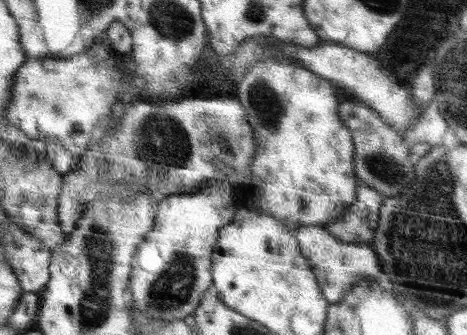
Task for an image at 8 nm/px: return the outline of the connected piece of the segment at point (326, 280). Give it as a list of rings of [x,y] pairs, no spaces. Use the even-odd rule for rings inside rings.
[[[303,226],[295,232],[299,251],[307,259],[309,269],[314,273],[324,299],[331,305],[338,304],[357,282],[372,280],[382,274],[381,262],[371,245],[359,245],[339,241],[327,229],[317,226]]]

